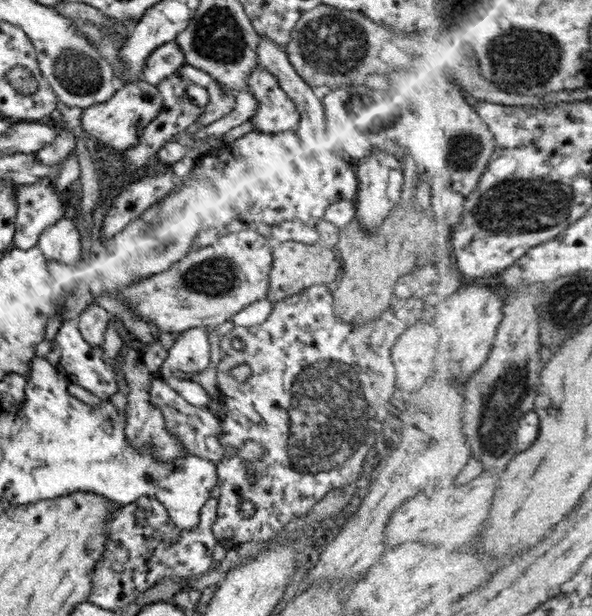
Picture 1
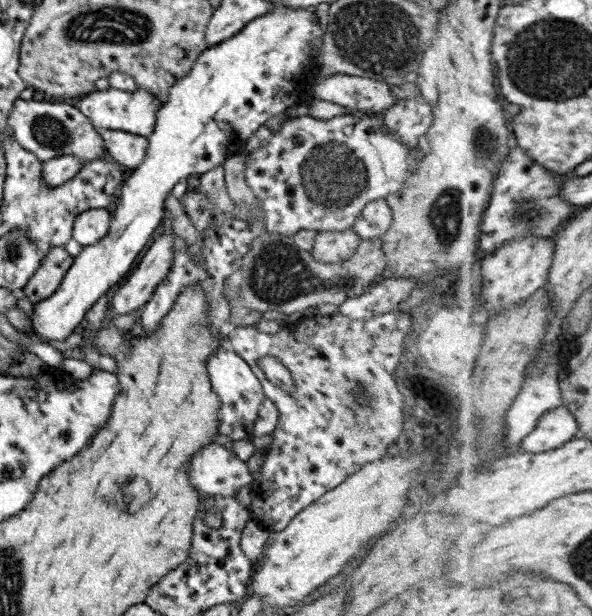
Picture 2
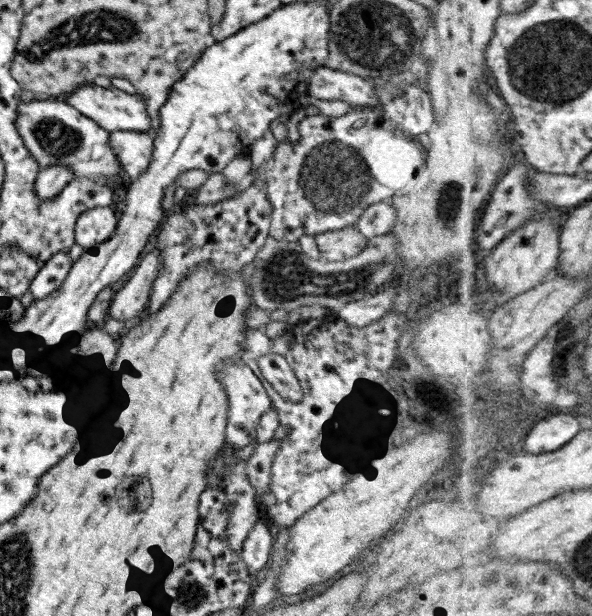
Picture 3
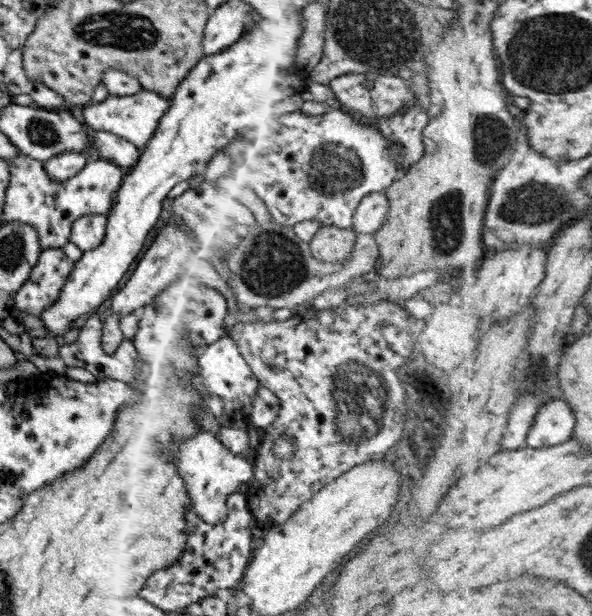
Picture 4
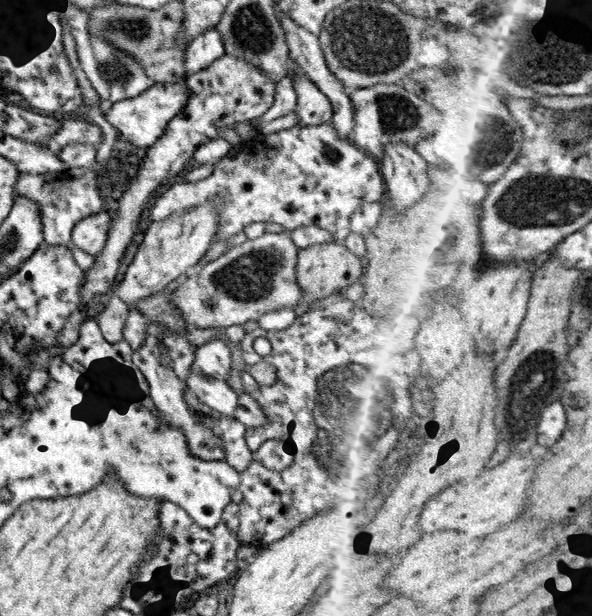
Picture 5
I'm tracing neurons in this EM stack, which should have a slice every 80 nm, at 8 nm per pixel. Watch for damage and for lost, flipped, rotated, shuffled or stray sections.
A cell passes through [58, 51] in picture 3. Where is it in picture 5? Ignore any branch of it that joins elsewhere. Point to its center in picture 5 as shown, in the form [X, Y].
[150, 37]

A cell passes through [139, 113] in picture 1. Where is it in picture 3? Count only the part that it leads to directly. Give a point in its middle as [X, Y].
[115, 111]

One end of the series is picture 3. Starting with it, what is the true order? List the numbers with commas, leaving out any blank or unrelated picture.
3, 2, 4, 5, 1

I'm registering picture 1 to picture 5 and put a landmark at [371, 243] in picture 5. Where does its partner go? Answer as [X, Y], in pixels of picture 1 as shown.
[349, 240]

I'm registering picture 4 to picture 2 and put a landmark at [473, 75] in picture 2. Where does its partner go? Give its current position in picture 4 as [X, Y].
[474, 70]

